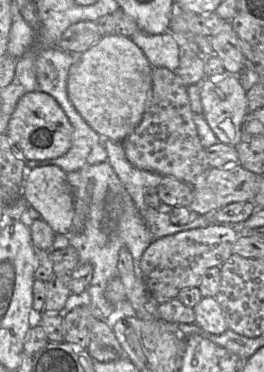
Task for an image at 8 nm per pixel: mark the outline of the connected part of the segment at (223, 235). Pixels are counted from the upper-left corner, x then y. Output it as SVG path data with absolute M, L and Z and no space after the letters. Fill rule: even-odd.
M209 225L208 227L181 231L153 240L140 260L140 269L150 300L156 304L166 303L177 298L181 290L198 287L209 268L221 266L233 254L232 247L237 238L238 233L231 227Z

